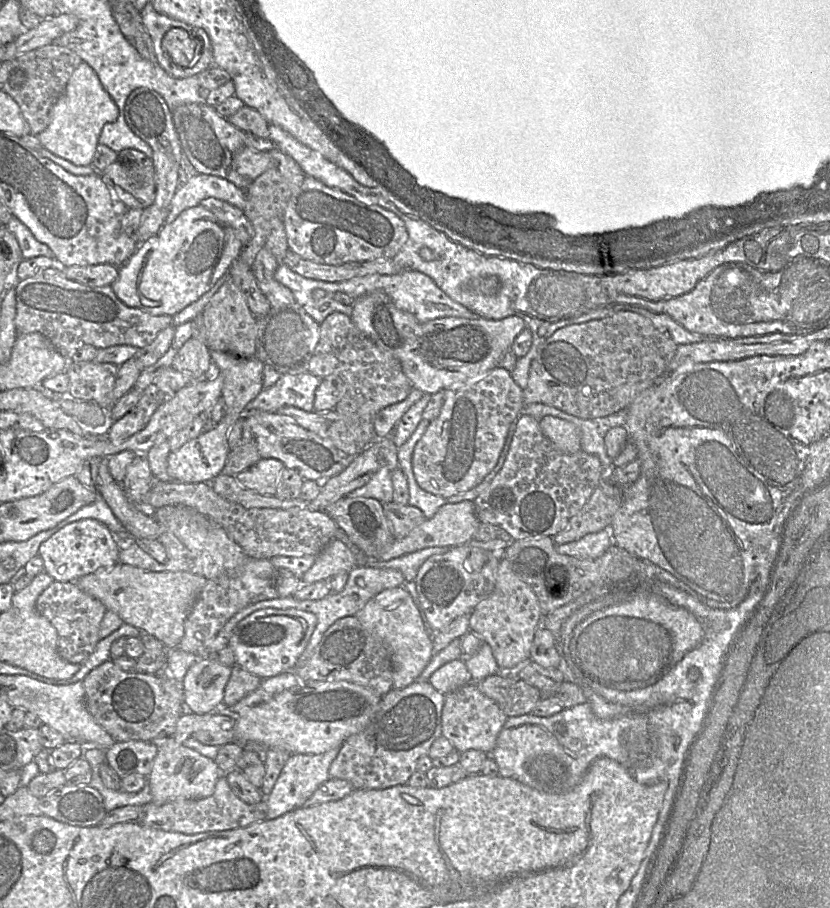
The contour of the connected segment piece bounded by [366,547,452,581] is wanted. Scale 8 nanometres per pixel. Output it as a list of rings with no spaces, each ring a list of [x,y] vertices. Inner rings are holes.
[[[430,547],[416,552],[402,555],[387,561],[367,559],[367,565],[374,568],[391,568],[402,572],[405,581],[415,581],[421,565],[430,557],[436,554],[443,554],[452,547]]]

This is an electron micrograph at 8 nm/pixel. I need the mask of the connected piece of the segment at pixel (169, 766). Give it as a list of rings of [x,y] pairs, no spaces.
[[[174,742],[159,746],[147,780],[152,794],[152,803],[164,804],[175,799],[201,799],[211,796],[217,780],[223,775],[214,760],[199,752]]]

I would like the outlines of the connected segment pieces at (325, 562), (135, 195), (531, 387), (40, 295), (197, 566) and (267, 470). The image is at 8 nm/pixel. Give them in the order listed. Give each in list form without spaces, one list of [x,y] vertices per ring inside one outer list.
[[[335,538],[317,555],[315,563],[305,572],[301,581],[303,584],[326,581],[338,573],[349,573],[354,567],[354,554],[348,546]]]
[[[115,162],[99,173],[107,187],[128,209],[146,209],[156,196],[153,166]]]
[[[618,311],[603,319],[595,319],[581,324],[562,327],[556,330],[539,346],[536,356],[531,361],[528,384],[523,389],[524,406],[532,403],[542,403],[581,419],[594,419],[611,415],[628,407],[641,392],[653,385],[662,376],[674,358],[677,346],[670,335],[659,331],[649,319],[638,313],[629,311]]]
[[[59,265],[14,283],[16,295],[15,328],[17,335],[37,332],[67,358],[84,345],[98,349],[113,345],[129,345],[142,349],[163,329],[172,324],[173,316],[151,315],[125,305],[111,285],[88,286],[69,280]]]
[[[167,505],[151,512],[161,527],[159,541],[166,550],[167,560],[164,563],[159,563],[156,561],[137,545],[137,539],[128,536],[124,531],[122,537],[117,537],[119,538],[120,563],[153,572],[189,572],[203,576],[207,580],[210,580],[219,578],[221,576],[233,575],[248,557],[242,548],[227,534],[227,532],[220,525],[218,525],[205,514],[193,508],[182,505]]]
[[[260,459],[250,468],[238,473],[235,478],[237,482],[263,496],[274,496],[278,477],[284,464],[277,459]]]

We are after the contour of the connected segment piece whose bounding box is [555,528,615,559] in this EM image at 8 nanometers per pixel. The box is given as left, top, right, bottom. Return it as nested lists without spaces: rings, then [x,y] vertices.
[[[605,528],[599,532],[590,533],[582,538],[555,546],[556,550],[565,555],[579,559],[595,559],[615,544],[611,536],[611,528]]]

